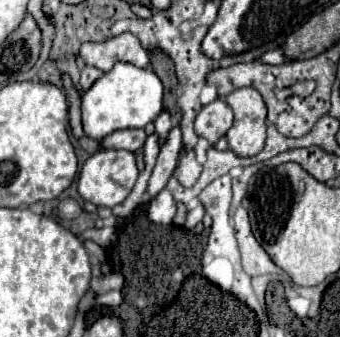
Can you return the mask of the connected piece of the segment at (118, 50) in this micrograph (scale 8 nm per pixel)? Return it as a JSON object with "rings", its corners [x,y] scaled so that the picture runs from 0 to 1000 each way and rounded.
{"rings":[[[368,95],[344,113],[321,113],[315,125],[250,125],[232,148],[232,166],[250,190],[285,196],[291,208],[315,214],[332,202],[338,184],[379,184],[409,202],[438,202],[444,172],[438,154],[415,136],[415,125]]]}

